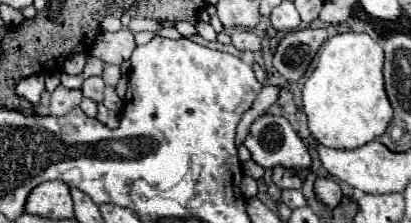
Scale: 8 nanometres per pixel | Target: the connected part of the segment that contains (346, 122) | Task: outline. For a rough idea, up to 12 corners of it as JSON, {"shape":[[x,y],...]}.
{"shape":[[335,34],[303,86],[311,136],[353,150],[387,130],[381,44]]}

